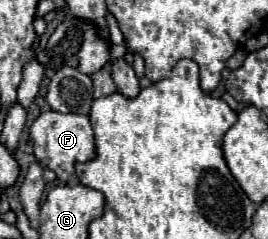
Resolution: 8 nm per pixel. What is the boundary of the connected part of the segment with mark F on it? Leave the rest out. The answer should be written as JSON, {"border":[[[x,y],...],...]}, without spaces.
{"border":[[[43,112],[31,126],[31,140],[35,144],[35,156],[45,166],[51,168],[61,182],[67,182],[75,174],[75,164],[89,162],[95,158],[95,138],[89,124],[89,116],[81,114],[59,114]]]}

